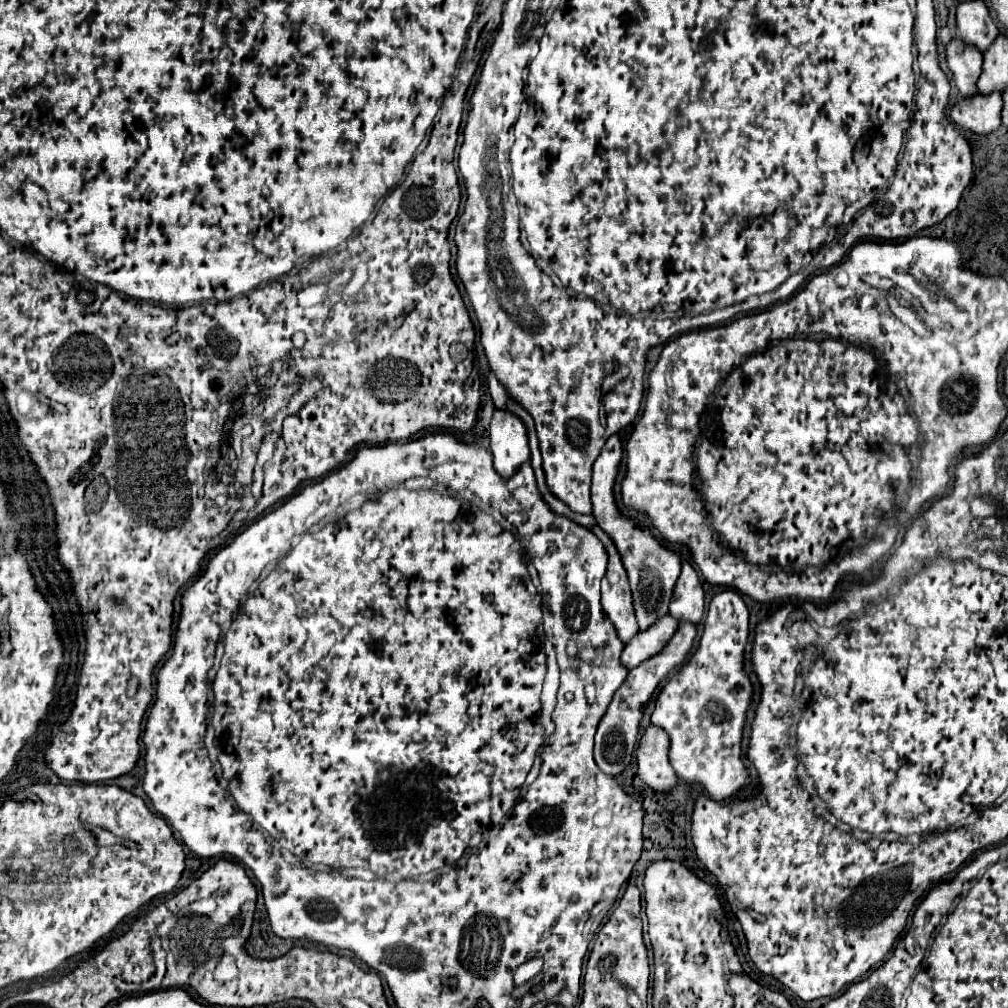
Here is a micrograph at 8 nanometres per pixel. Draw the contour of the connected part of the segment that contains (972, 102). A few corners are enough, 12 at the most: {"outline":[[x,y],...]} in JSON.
{"outline":[[999,93],[957,101],[951,119],[989,135],[1001,127]]}

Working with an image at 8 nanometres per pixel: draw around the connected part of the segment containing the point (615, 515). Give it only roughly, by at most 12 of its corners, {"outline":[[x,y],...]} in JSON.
{"outline":[[611,435],[591,503],[627,569],[639,631],[669,613],[681,559],[617,511],[623,457]]}

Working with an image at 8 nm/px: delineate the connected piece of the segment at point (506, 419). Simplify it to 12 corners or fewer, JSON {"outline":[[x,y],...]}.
{"outline":[[495,411],[489,429],[495,471],[509,479],[529,461],[519,417]]}

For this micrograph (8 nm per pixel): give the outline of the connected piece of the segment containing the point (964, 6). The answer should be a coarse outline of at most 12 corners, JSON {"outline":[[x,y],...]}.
{"outline":[[983,1],[957,7],[963,43],[987,51],[999,35]]}

